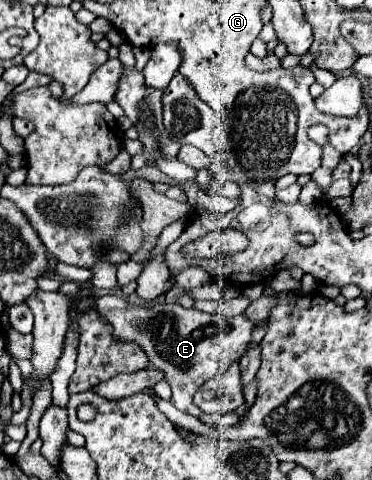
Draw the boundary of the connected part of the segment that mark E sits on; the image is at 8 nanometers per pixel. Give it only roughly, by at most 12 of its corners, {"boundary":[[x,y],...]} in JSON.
{"boundary":[[118,299],[114,339],[138,343],[166,373],[172,403],[194,393],[250,343],[244,315]]}

